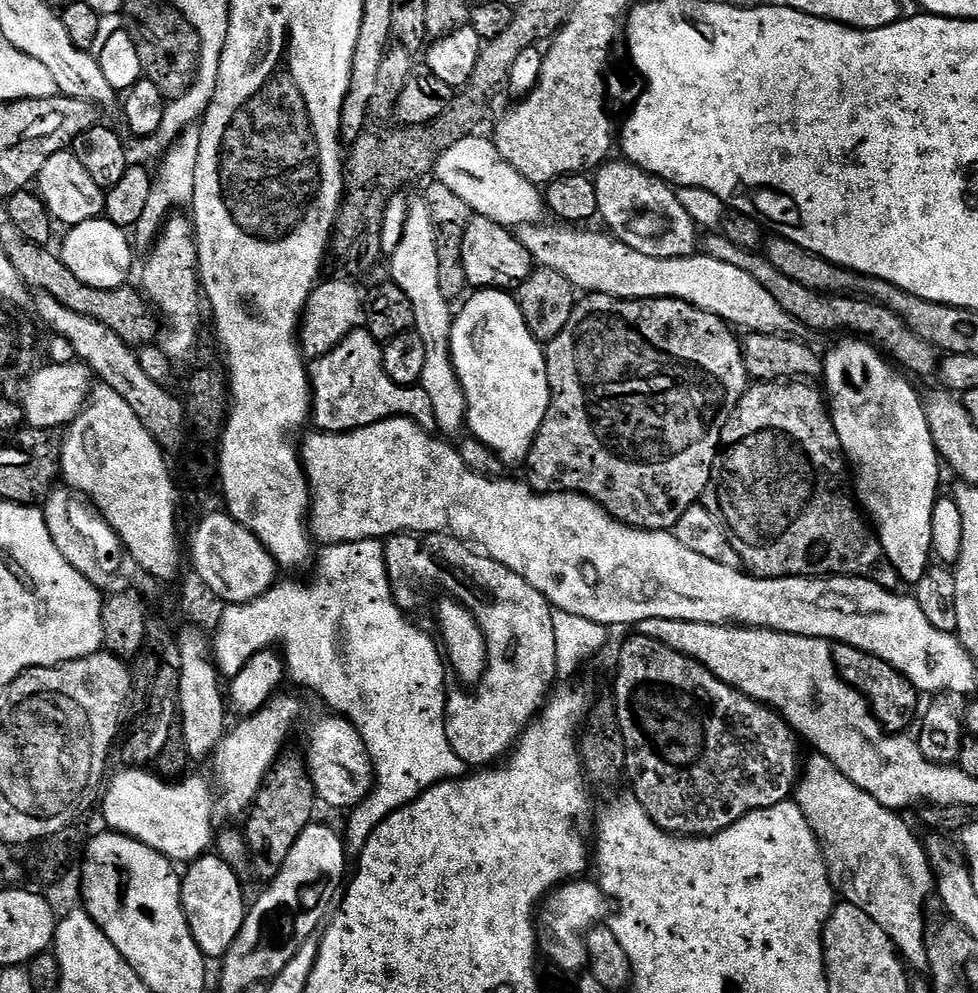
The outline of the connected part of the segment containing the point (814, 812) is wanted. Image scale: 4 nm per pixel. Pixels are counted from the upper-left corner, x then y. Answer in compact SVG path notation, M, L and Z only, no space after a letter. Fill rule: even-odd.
M812 754L812 757L807 757L806 763L802 768L802 775L796 785L794 793L794 802L800 809L808 815L810 826L815 830L816 836L820 839L821 847L824 850L824 859L828 861L828 876L832 880L832 887L845 901L853 903L859 909L864 910L870 918L878 922L882 926L882 930L889 935L889 938L896 945L896 950L900 956L913 968L929 967L928 963L928 932L924 928L924 903L928 900L928 895L933 895L934 892L934 871L929 863L928 854L925 845L920 844L918 837L912 833L912 828L903 820L899 811L882 806L882 802L878 802L878 798L874 798L870 794L866 794L866 790L862 790L858 786L854 786L854 782L850 782L850 778L846 778L846 774L842 774L842 770L838 770L838 766L834 766L834 762L830 762L825 756Z

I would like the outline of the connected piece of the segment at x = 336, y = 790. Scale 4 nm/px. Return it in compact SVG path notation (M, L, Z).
M327 714L312 724L308 732L308 775L316 787L317 797L332 808L351 810L361 804L372 790L374 777L372 759L358 734L358 730L349 720L336 714Z

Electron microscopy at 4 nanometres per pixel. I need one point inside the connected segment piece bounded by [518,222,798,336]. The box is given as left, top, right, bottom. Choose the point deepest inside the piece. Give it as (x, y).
(595, 264)

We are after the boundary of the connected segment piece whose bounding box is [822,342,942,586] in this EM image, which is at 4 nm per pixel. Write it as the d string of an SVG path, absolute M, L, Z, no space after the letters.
M856 343L860 344L840 344L829 356L823 357L822 384L825 384L823 387L830 401L832 421L838 430L844 455L849 461L856 463L857 460L860 463L860 480L872 491L872 496L862 500L863 511L878 529L884 553L890 558L894 570L898 570L901 581L905 585L915 586L929 575L928 559L933 559L934 556L932 515L938 499L936 491L940 488L942 461L934 446L930 422L926 418L924 409L924 400L916 393L915 386L911 384L913 381L899 367L893 366L889 357L885 356L875 344Z

